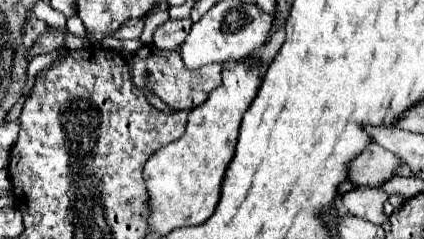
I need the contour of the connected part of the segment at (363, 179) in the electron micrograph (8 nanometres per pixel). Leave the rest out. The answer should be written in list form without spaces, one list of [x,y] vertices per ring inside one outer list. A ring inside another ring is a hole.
[[[369,145],[351,165],[351,181],[365,187],[381,187],[385,181],[395,177],[395,171],[401,167],[401,159],[381,145]]]

